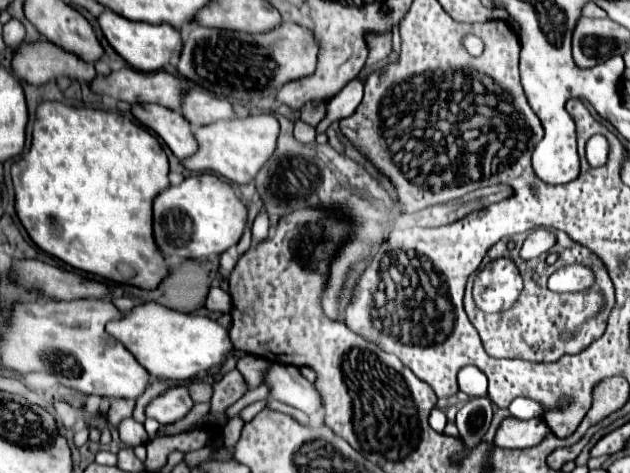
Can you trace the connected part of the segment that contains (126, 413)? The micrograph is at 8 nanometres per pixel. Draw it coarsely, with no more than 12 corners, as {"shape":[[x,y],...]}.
{"shape":[[115,399],[107,411],[113,427],[133,415],[135,401]]}

